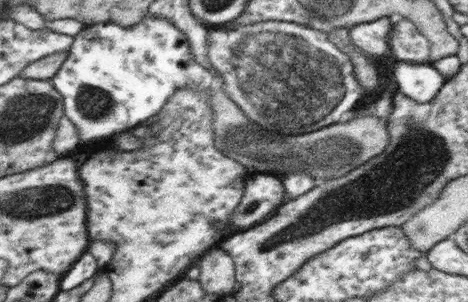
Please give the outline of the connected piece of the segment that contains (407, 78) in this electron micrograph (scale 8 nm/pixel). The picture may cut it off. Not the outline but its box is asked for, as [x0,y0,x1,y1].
[392,62,447,103]

